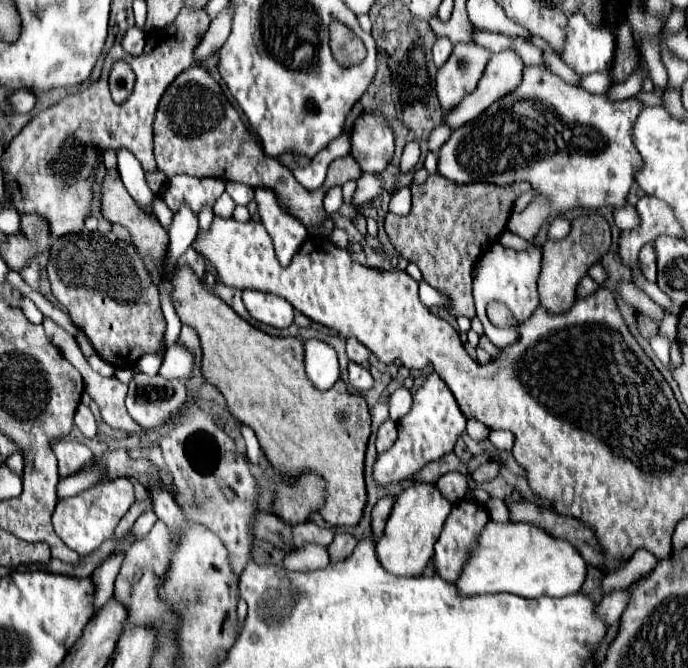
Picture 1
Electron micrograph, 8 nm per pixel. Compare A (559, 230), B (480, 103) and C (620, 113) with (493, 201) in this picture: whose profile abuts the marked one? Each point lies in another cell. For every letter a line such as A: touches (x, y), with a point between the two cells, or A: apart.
A: apart
B: apart
C: touches (467, 182)

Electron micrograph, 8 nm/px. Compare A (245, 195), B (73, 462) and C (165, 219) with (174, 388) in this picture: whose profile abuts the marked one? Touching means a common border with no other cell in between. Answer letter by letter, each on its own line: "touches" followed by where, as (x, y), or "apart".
A: apart
B: apart
C: apart

